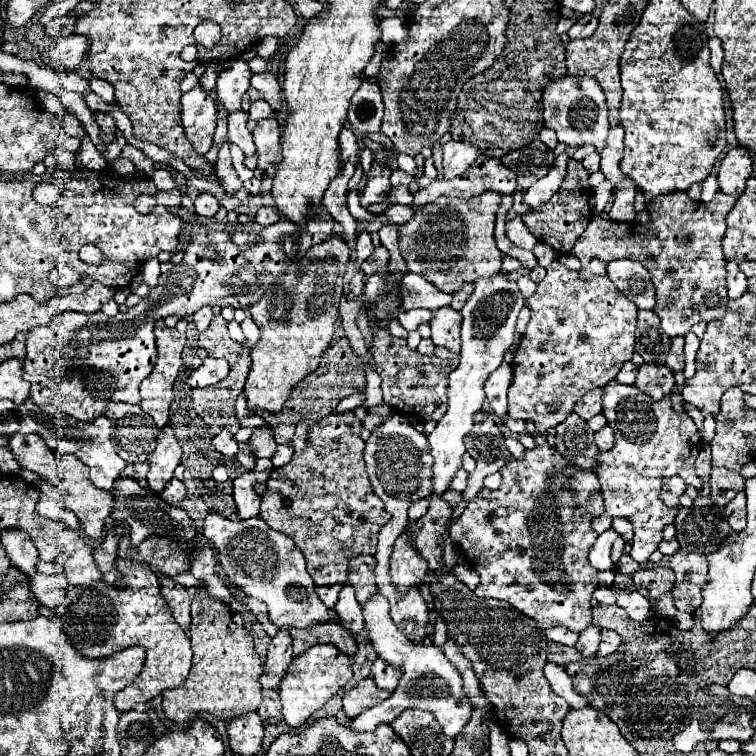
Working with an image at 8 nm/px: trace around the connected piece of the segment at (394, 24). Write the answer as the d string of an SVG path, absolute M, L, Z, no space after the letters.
M385 18L381 26L381 42L385 46L395 46L409 40L409 28L401 18Z

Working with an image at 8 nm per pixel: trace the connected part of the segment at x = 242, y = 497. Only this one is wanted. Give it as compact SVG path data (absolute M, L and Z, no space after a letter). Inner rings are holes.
M245 472L233 480L233 498L237 504L239 518L257 518L259 516L259 502L261 498L253 490L257 482L265 482L265 472Z

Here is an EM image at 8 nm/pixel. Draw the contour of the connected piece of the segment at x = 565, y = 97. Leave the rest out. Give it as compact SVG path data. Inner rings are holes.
M569 74L551 82L543 90L543 122L547 128L553 128L557 132L559 142L567 146L593 144L597 148L597 154L601 154L609 132L607 106L601 86L593 78Z

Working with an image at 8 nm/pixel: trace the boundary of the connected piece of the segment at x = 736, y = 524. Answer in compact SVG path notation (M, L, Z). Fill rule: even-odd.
M739 492L723 510L723 516L725 520L729 522L729 526L735 530L735 532L741 532L747 524L747 510L745 510L745 494Z

